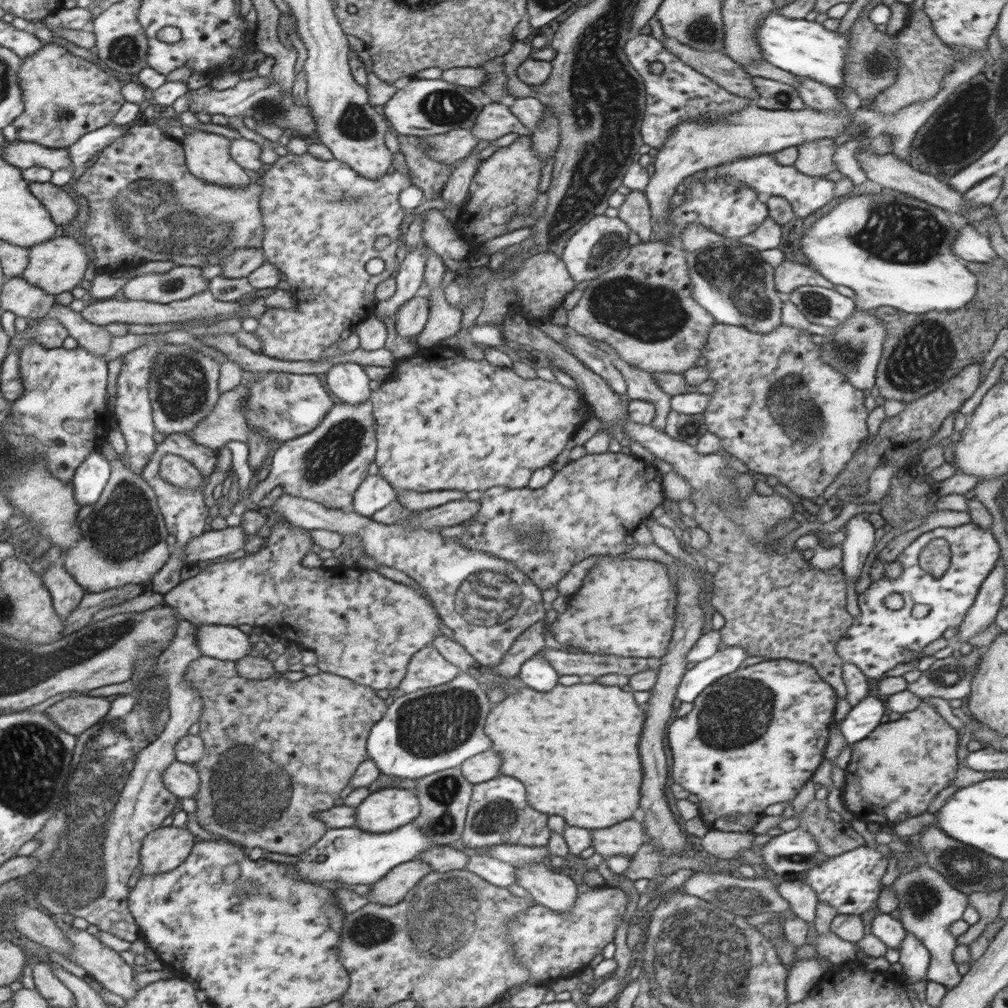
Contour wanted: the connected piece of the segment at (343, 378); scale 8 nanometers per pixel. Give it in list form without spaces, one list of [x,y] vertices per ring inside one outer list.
[[[342,362],[322,376],[326,389],[335,401],[362,404],[371,399],[370,379],[362,365]]]

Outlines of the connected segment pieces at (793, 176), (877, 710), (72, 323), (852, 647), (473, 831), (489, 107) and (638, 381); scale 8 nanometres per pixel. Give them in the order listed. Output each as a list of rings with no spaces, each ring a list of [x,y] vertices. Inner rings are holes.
[[[758,154],[749,158],[741,158],[735,162],[720,164],[710,169],[712,174],[718,177],[729,177],[736,182],[750,186],[761,196],[780,196],[790,202],[796,218],[804,218],[808,214],[814,214],[833,198],[833,182],[824,177],[807,176],[799,172],[797,165],[790,167],[780,165],[772,154]]]
[[[866,696],[856,706],[853,706],[841,722],[840,732],[846,745],[840,751],[837,764],[845,768],[849,763],[852,746],[866,739],[884,721],[885,699]]]
[[[55,303],[52,308],[55,308],[56,319],[68,329],[68,334],[77,340],[80,347],[106,358],[113,338],[106,327],[86,322],[81,313],[70,309],[68,305]]]
[[[972,522],[954,528],[938,527],[921,534],[894,560],[899,561],[903,567],[899,577],[890,579],[884,574],[879,580],[872,582],[863,594],[860,594],[858,607],[862,611],[861,616],[854,619],[853,626],[847,631],[845,638],[838,640],[838,655],[843,662],[854,664],[860,672],[866,675],[866,678],[885,678],[884,674],[896,668],[896,666],[910,664],[915,660],[922,661],[926,657],[924,648],[930,642],[942,637],[946,629],[950,627],[959,629],[959,625],[964,621],[969,608],[974,605],[984,580],[996,568],[996,562],[998,562],[1000,556],[1001,548],[991,529],[984,529],[984,527]],[[934,538],[944,538],[950,543],[951,547],[950,567],[939,578],[935,578],[920,567],[920,552]],[[892,593],[902,595],[905,606],[901,610],[889,610],[884,605],[884,599]]]
[[[498,776],[498,778],[473,785],[473,793],[467,811],[466,826],[461,840],[470,848],[502,844],[530,848],[548,846],[551,834],[548,828],[548,815],[529,806],[524,786],[516,778]]]
[[[486,102],[470,130],[478,142],[496,141],[499,137],[509,133],[529,138],[534,134],[518,120],[509,106],[498,102]]]
[[[613,358],[612,363],[616,365],[626,381],[626,399],[628,401],[645,401],[656,406],[656,417],[654,417],[651,426],[658,431],[664,431],[666,416],[670,414],[673,396],[661,390],[652,373],[642,370],[640,367],[629,365],[620,358]]]

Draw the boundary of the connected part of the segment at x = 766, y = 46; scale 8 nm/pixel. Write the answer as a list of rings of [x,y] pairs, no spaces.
[[[772,10],[758,25],[758,44],[766,62],[797,77],[810,77],[832,89],[843,85],[845,56],[850,47],[850,31],[841,34],[827,30],[822,24],[807,19],[792,19]]]

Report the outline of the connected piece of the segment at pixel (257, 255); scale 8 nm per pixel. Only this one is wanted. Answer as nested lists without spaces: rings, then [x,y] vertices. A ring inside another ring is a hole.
[[[236,248],[221,261],[220,276],[228,279],[238,279],[250,276],[264,263],[263,251],[256,248]]]

